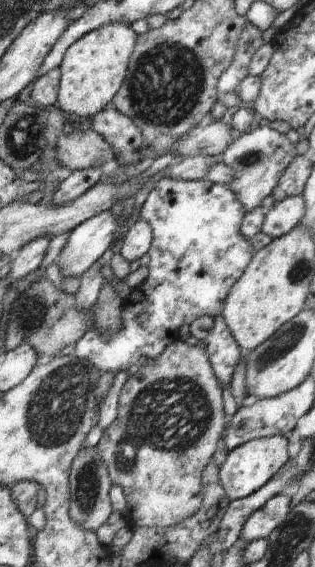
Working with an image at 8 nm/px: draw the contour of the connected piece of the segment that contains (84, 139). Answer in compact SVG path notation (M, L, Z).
M73 130L57 138L55 146L57 162L69 170L79 171L93 166L102 166L115 159L113 148L95 130Z

